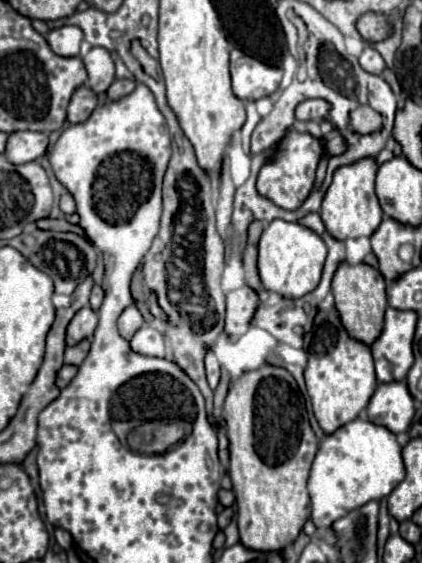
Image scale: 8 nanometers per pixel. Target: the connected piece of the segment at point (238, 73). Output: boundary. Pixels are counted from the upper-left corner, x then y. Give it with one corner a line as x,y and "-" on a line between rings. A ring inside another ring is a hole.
233,49
231,79
233,79
233,93
239,99
257,101
277,91
283,79
283,69
265,65
261,61
255,61
249,55
243,55
239,49

